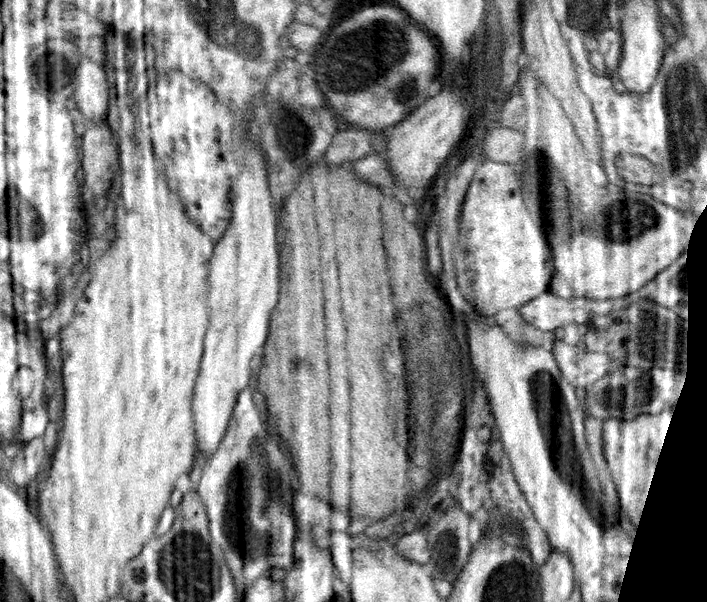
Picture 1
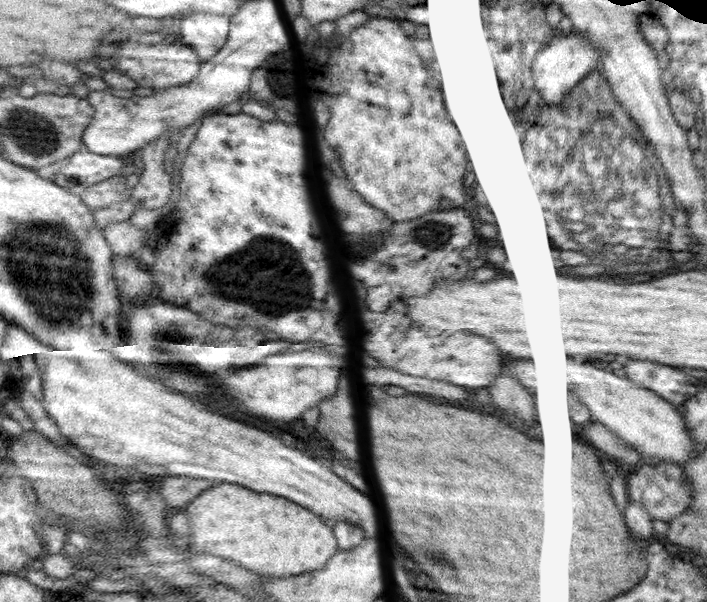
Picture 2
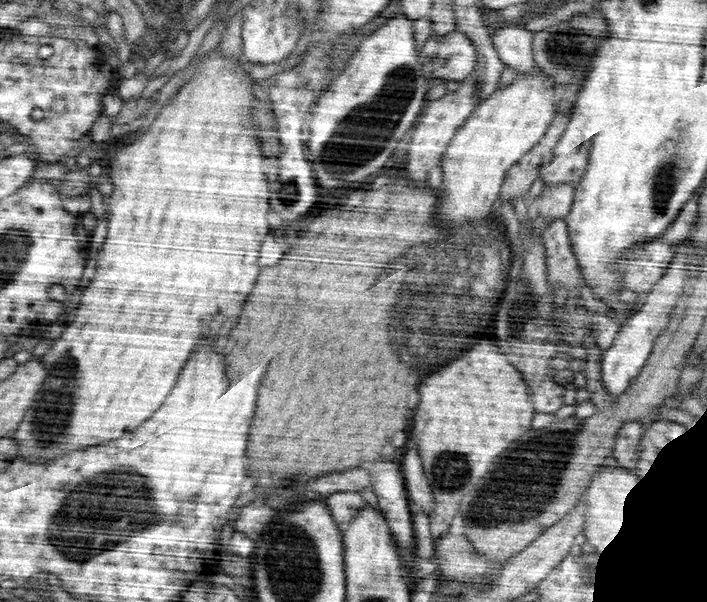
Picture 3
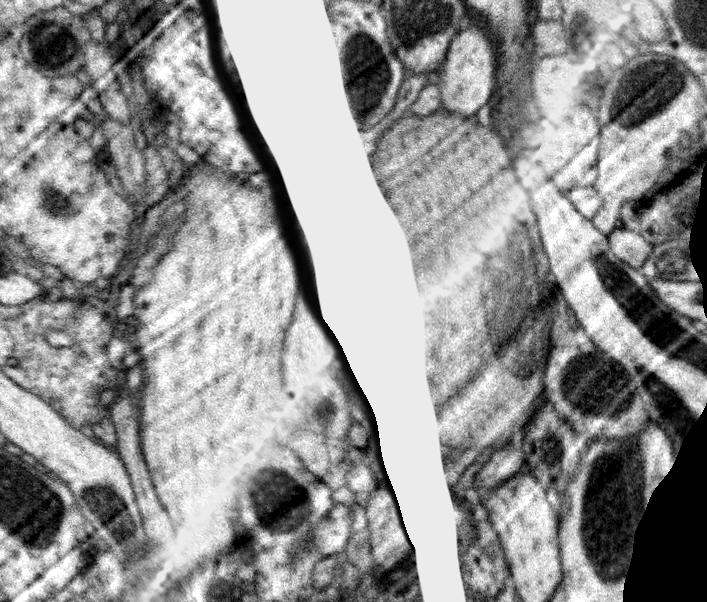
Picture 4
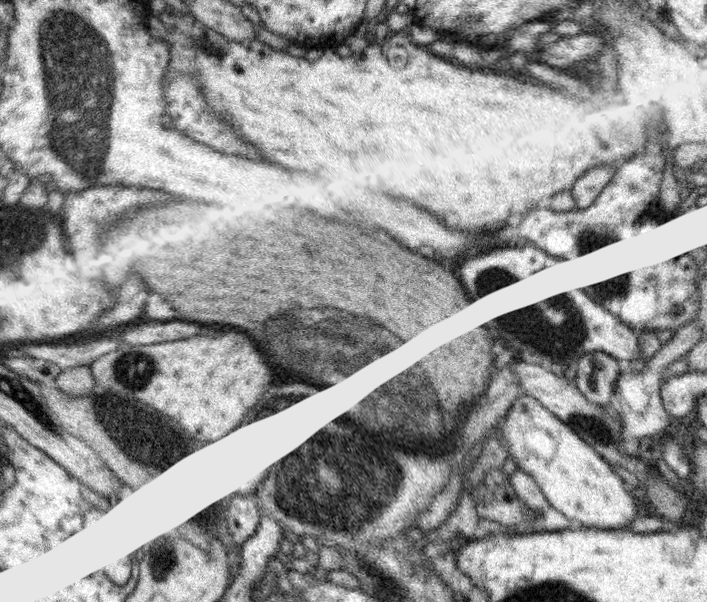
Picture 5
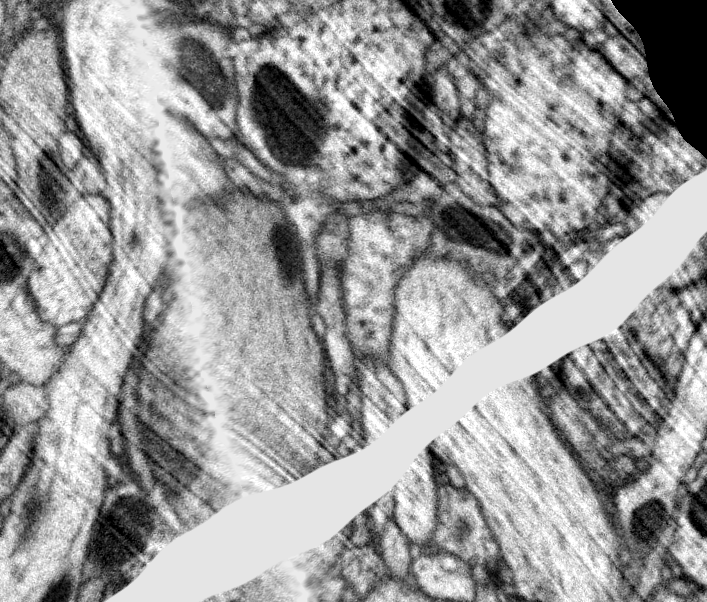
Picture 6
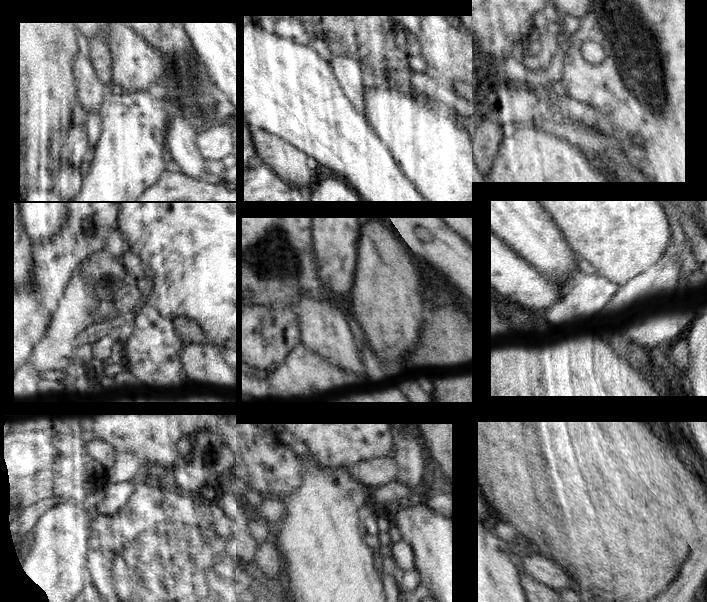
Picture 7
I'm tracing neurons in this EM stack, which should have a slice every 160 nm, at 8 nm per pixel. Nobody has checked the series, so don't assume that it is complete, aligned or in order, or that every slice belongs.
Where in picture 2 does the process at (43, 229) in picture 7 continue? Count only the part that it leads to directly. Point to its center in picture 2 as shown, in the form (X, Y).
(206, 34)

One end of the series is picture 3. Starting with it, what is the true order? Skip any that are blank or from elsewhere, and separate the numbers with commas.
3, 5, 1, 4, 6, 2, 7

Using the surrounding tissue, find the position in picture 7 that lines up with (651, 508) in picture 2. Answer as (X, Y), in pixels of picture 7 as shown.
(563, 584)

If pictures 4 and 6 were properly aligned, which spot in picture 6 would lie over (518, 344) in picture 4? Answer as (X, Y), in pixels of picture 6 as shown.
(185, 449)

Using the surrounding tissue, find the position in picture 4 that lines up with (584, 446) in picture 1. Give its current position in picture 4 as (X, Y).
(668, 308)

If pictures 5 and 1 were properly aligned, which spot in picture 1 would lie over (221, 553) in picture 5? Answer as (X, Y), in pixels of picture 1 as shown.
(599, 269)

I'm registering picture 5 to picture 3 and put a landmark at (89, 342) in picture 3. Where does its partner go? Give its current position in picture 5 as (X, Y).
(253, 64)

